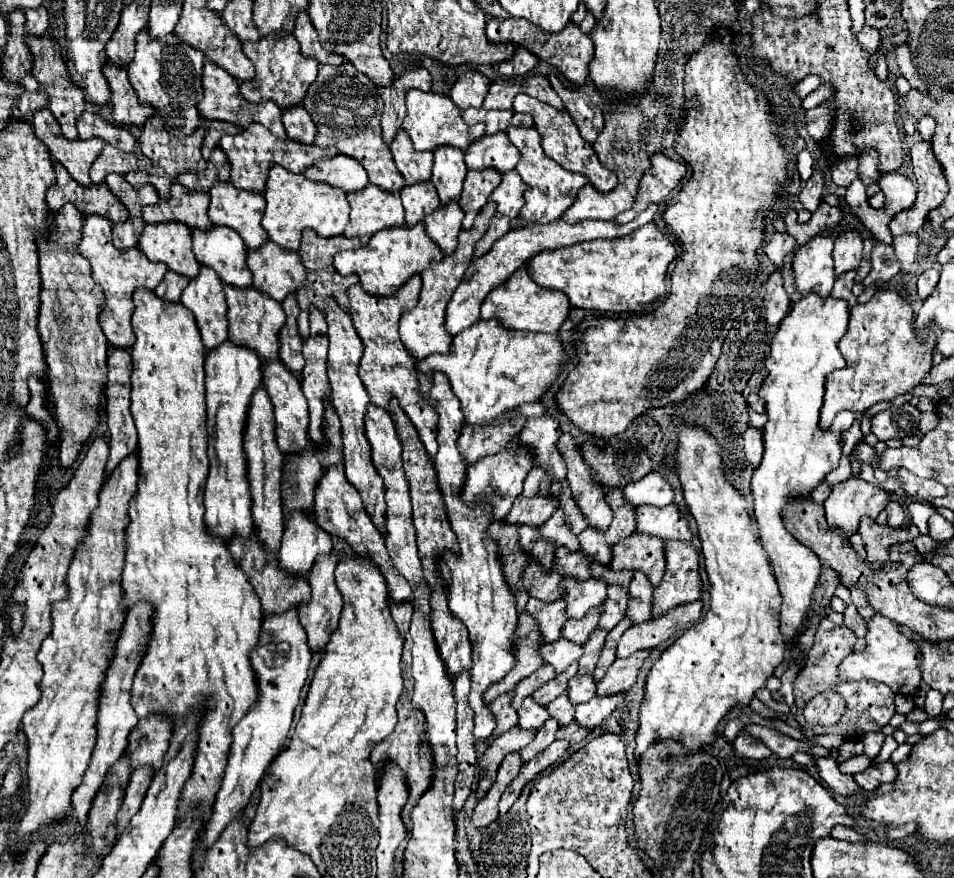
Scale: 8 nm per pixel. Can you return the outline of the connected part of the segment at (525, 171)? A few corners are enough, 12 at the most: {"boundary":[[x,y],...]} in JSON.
{"boundary":[[508,128],[528,184],[520,226],[556,222],[588,184],[558,168],[536,128]]}

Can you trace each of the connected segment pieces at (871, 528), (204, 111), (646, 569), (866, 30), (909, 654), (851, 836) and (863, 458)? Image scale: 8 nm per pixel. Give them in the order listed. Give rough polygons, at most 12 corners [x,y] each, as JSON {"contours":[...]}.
{"contours":[[[860,522],[866,564],[878,572],[894,544],[918,538],[918,528]],[[204,62],[198,112],[248,128],[266,126],[284,140],[282,110],[274,102],[248,104],[238,82]],[[634,532],[612,550],[612,570],[640,570],[654,586],[664,540]],[[864,26],[858,42],[870,54],[876,52],[882,32]],[[880,612],[840,678],[880,678],[902,696],[922,682],[918,644]],[[836,826],[832,838],[846,842],[868,842],[866,834]],[[858,442],[854,458],[860,464],[872,464],[876,450]]]}

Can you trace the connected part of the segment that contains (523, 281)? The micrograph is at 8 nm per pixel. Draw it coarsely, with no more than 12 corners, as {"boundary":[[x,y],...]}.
{"boundary":[[518,268],[482,304],[484,320],[524,332],[560,330],[566,294]]}

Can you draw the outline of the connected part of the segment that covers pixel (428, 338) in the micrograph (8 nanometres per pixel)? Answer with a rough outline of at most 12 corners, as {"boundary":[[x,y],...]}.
{"boundary":[[488,202],[458,248],[422,272],[400,340],[416,362],[450,352],[446,304],[496,206]]}

